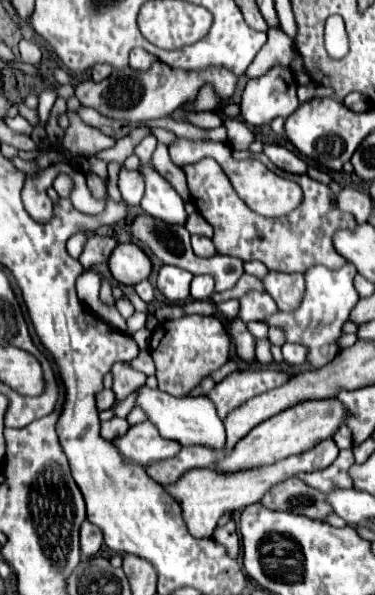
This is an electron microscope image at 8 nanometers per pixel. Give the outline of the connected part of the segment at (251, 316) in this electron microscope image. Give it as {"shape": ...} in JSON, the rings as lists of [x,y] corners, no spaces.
{"shape":[[[250,292],[240,298],[240,318],[244,322],[266,322],[276,312],[278,306],[266,292]]]}

